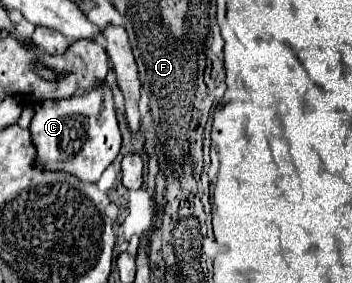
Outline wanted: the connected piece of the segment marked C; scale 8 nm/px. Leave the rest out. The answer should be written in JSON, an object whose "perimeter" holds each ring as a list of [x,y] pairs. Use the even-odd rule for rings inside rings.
{"perimeter":[[[97,85],[89,93],[71,99],[45,99],[33,105],[33,111],[29,131],[37,149],[35,167],[41,171],[63,171],[79,177],[83,183],[97,183],[121,147],[121,131],[113,123],[115,107],[109,85]]]}

